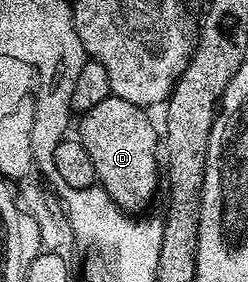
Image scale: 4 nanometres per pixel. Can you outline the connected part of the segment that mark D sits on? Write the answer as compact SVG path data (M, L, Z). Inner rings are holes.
M109 96L78 118L78 141L86 152L90 152L96 181L108 193L113 204L125 212L145 211L142 209L151 204L156 185L162 182L162 166L156 163L158 126L148 119L148 114L145 107L130 104L130 100Z

